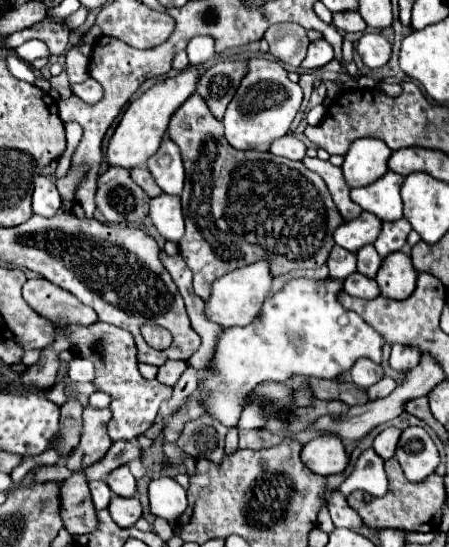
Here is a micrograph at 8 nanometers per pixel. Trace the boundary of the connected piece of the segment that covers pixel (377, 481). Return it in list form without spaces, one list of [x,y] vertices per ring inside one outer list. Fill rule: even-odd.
[[[367,449],[359,455],[351,475],[341,483],[339,493],[349,495],[355,489],[361,489],[374,497],[382,497],[388,491],[388,479],[383,471],[383,459],[373,451]]]

